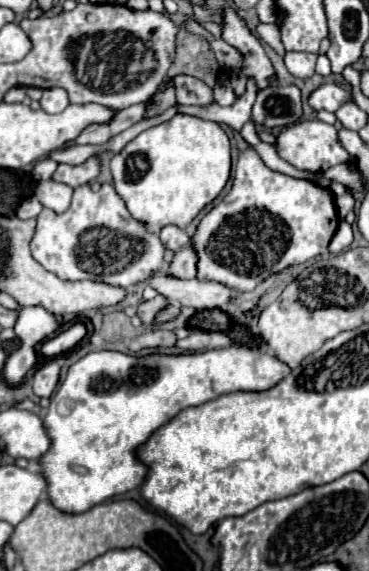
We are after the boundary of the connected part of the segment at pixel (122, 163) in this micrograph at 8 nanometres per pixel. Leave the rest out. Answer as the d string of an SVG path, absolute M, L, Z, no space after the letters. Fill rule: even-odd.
M178 113L168 123L132 139L112 157L110 171L114 189L124 199L130 215L142 221L150 233L160 233L166 225L186 229L230 179L230 141L218 123Z

